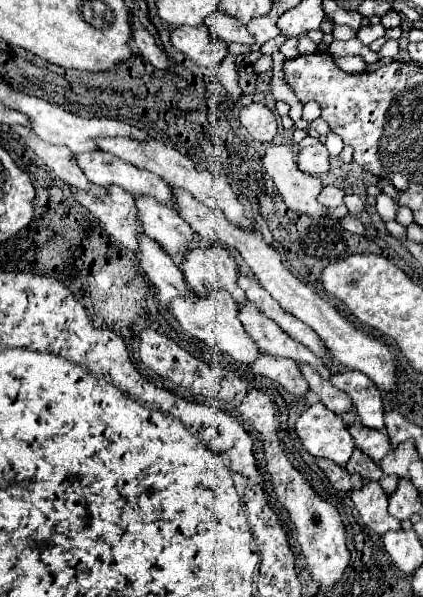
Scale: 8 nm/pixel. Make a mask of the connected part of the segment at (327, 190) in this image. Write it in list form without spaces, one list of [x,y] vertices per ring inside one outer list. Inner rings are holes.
[[[327,185],[319,193],[319,203],[325,207],[339,207],[339,205],[343,205],[343,197],[345,197],[345,191],[341,187]]]

